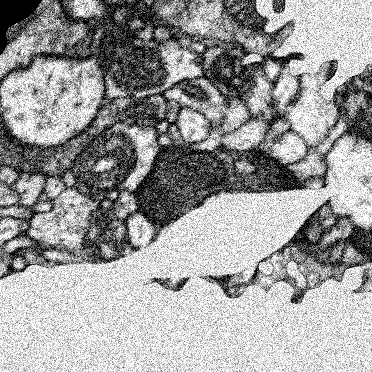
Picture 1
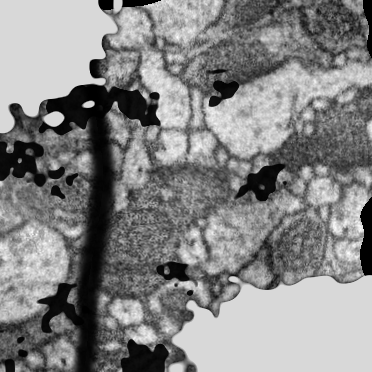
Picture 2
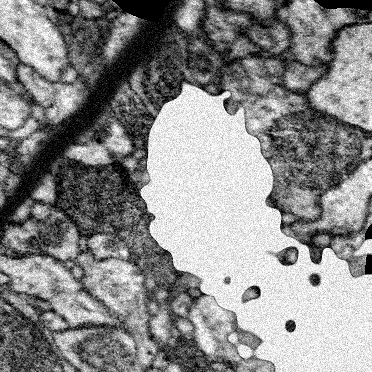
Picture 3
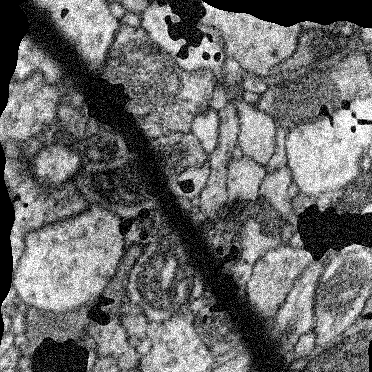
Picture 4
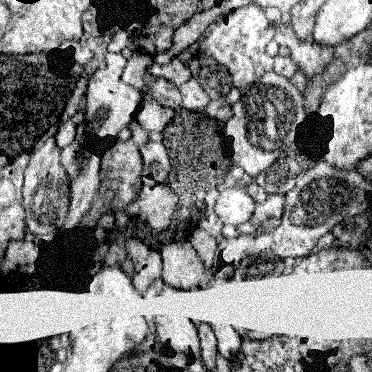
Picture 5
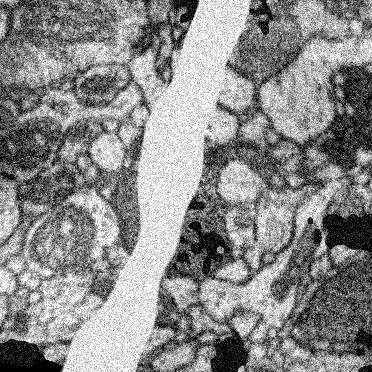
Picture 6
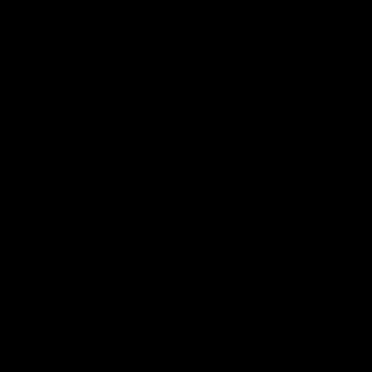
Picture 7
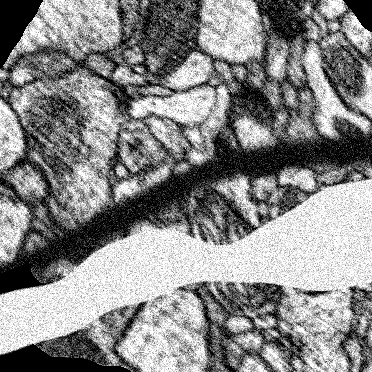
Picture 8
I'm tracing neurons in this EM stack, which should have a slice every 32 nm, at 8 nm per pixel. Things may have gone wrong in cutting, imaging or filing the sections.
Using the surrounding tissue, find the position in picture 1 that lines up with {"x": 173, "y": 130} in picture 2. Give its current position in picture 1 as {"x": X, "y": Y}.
{"x": 300, "y": 139}

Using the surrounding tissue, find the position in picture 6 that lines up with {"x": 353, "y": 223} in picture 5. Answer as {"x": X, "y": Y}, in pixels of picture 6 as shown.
{"x": 0, "y": 117}

